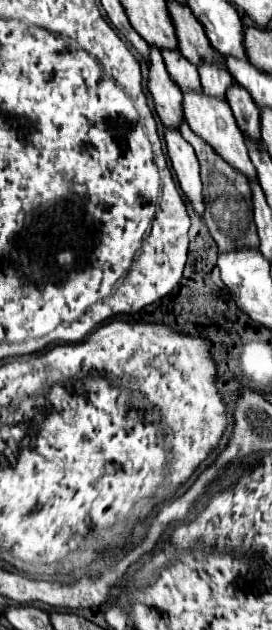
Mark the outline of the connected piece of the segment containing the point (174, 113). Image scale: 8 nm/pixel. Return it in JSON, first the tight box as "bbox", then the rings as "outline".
{"bbox":[147,47,183,127],"outline":[[[149,47],[149,77],[147,77],[147,89],[153,97],[155,111],[161,117],[165,127],[179,127],[179,121],[183,121],[181,113],[181,89],[167,73],[165,61],[161,57],[161,51],[157,47]]]}

